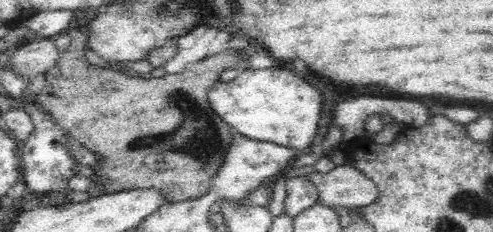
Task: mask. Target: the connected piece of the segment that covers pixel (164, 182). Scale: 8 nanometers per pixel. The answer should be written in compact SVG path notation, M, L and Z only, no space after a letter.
M81 27L69 30L70 46L60 55L57 64L45 73L46 82L37 94L37 106L49 112L78 145L97 154L99 159L93 166L96 177L92 179L103 186L104 195L153 188L165 194L168 204L204 196L212 188L214 176L232 144L232 129L211 109L207 94L224 70L248 69L250 54L226 50L196 62L189 71L144 79L89 64L84 57L86 37Z

